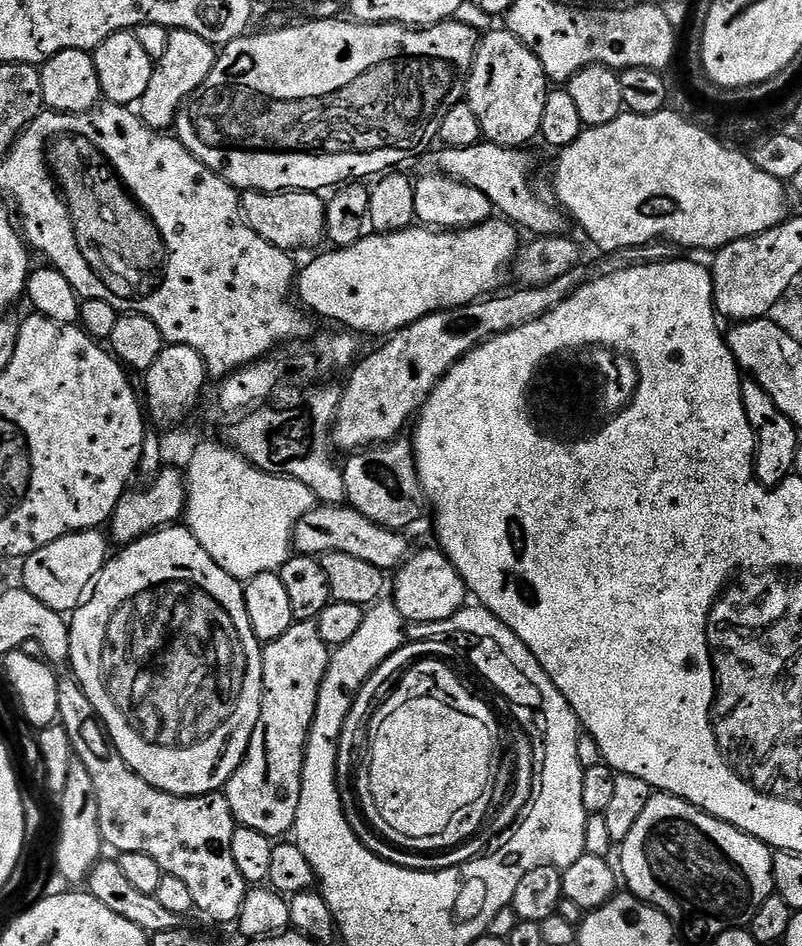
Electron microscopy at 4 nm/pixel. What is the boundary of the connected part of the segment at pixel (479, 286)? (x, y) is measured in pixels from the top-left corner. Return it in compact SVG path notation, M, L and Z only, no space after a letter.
M493 218L485 224L479 224L473 228L458 228L455 230L437 230L427 226L413 226L411 228L403 228L400 232L378 232L373 235L362 238L358 242L354 242L354 246L346 246L345 248L333 247L332 252L324 252L321 256L316 256L308 265L301 267L298 272L298 279L295 281L294 288L300 292L299 303L303 305L309 313L317 312L320 316L325 316L328 320L337 320L340 324L345 324L345 329L351 330L353 333L361 334L365 332L368 336L380 336L379 338L387 338L393 332L402 330L408 324L418 322L422 318L426 318L432 312L447 310L450 308L461 308L467 304L473 304L476 300L483 300L495 293L496 288L504 280L504 275L509 275L510 269L513 267L516 253L521 247L522 240L516 237L517 229L513 227L507 219Z

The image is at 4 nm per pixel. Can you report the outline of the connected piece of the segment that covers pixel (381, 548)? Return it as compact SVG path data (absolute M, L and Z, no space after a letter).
M317 506L311 508L302 518L298 518L292 535L292 547L297 553L317 558L323 556L326 552L345 552L353 555L354 558L362 558L362 562L370 562L370 566L378 566L385 570L395 570L410 555L410 547L408 548L407 542L400 536L403 535L399 531L383 528L374 522L370 522L370 518L366 518L350 506Z

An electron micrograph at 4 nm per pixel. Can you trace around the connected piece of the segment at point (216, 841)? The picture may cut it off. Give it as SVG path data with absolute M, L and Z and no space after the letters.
M61 675L58 679L58 720L70 734L70 742L75 759L81 760L90 770L94 782L94 794L98 798L98 822L100 839L105 845L116 848L117 853L133 852L147 854L158 862L166 876L179 878L194 897L194 909L216 924L235 925L240 919L240 907L248 893L249 884L242 874L238 874L238 865L234 862L234 853L230 850L230 841L238 827L230 810L227 795L210 792L207 796L175 796L169 792L150 786L128 765L112 745L112 740L104 731L104 723L94 710L94 702L86 698L82 686L71 675Z

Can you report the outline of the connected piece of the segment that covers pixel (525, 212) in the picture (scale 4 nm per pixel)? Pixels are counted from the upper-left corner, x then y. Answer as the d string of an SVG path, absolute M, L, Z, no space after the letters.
M481 142L465 148L441 147L440 152L432 156L432 164L437 173L460 180L482 190L490 198L493 209L501 217L507 218L513 225L525 228L537 236L558 236L565 231L566 216L555 203L547 204L536 197L532 189L532 156L524 148L503 148L497 144Z

